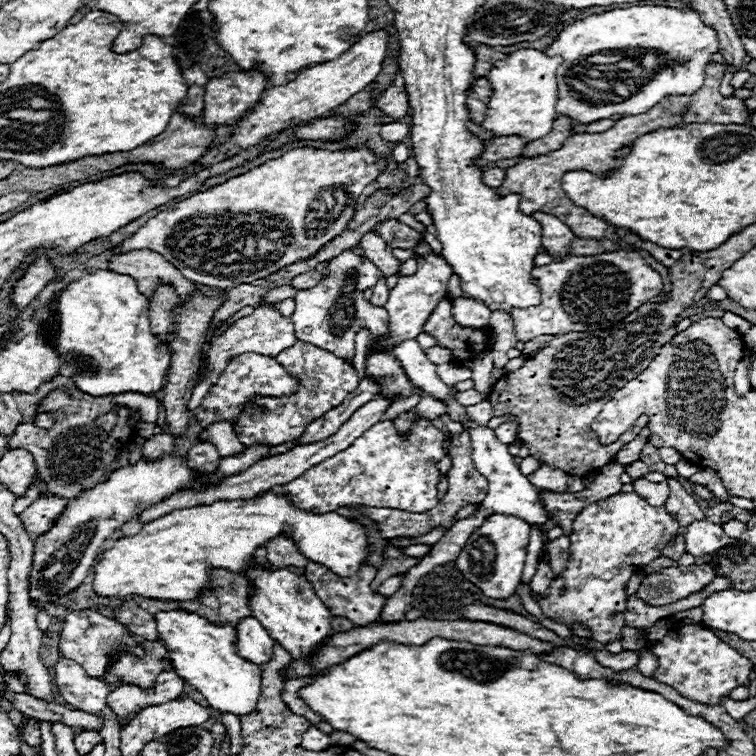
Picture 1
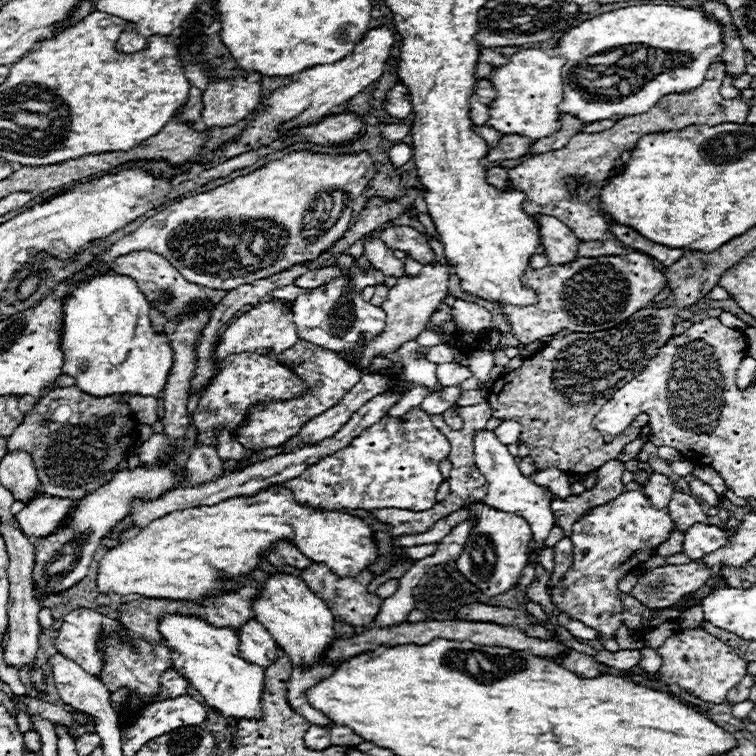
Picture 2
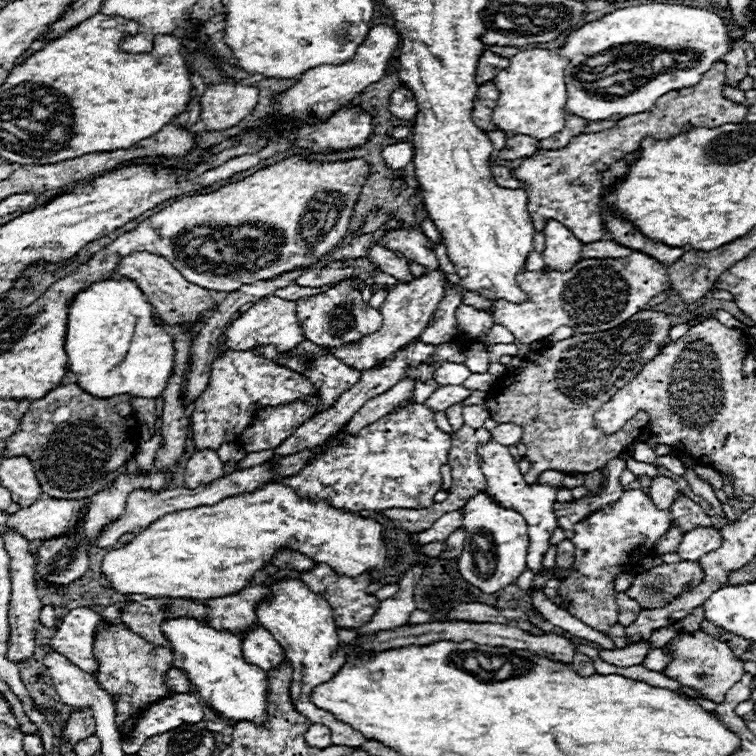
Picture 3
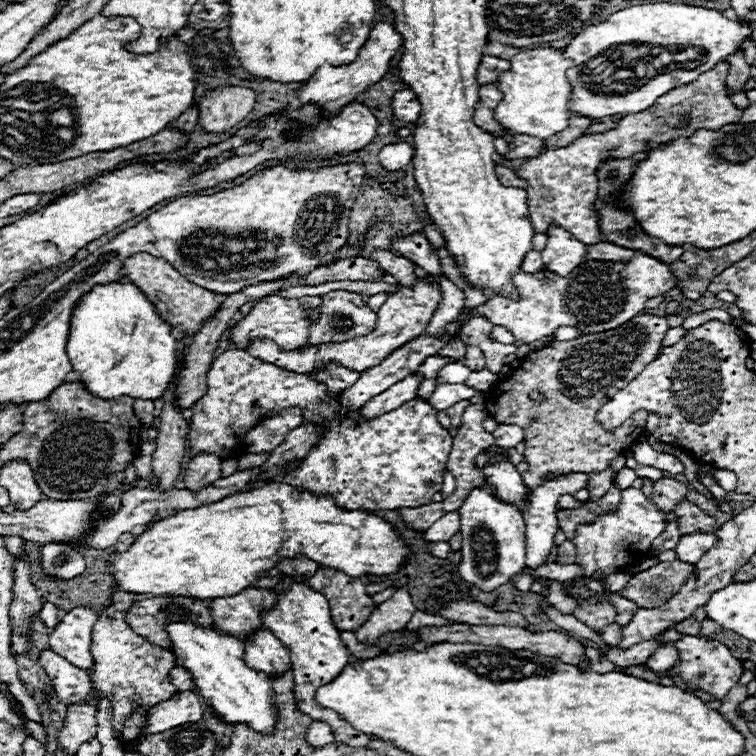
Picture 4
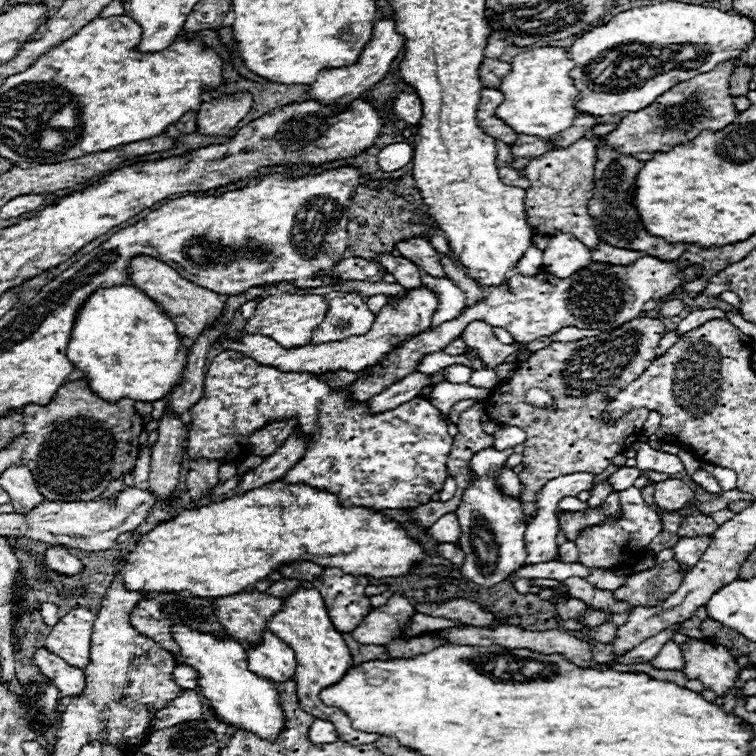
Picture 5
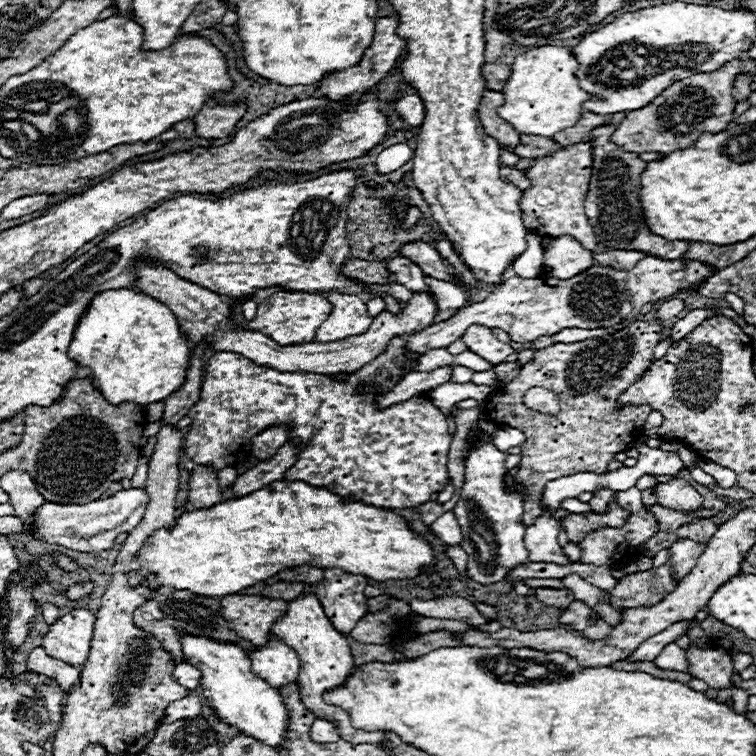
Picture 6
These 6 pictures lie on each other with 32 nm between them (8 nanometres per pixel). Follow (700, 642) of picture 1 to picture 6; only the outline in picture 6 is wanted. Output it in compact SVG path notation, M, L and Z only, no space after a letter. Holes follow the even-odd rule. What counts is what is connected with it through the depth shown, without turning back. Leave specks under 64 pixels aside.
M692 644L686 650L690 668L688 674L692 674L698 680L704 680L710 688L720 690L720 688L728 688L732 684L732 660L730 654L724 648L698 648L696 644Z

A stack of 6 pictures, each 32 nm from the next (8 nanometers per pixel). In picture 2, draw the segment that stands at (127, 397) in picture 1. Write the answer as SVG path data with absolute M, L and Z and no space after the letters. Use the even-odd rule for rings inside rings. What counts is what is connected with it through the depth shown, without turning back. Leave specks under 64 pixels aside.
M132 394L121 395L120 402L127 403L132 412L140 415L139 423L153 425L158 421L157 399L152 396L136 396Z

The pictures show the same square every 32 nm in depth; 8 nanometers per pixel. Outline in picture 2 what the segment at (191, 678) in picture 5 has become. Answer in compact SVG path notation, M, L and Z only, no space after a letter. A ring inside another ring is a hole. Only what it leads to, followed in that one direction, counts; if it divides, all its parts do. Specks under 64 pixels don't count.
M174 668L172 670L166 670L160 676L160 680L162 680L162 694L156 696L152 702L160 702L160 700L168 700L168 698L180 696L180 694L186 694L188 680L184 676L180 676Z

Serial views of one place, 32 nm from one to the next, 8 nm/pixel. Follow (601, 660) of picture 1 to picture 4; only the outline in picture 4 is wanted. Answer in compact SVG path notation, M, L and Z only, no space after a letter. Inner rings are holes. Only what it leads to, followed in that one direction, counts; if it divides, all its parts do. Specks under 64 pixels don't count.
M658 638L640 642L628 650L612 650L608 652L608 660L616 666L636 666L636 664L644 664L656 650L660 648Z

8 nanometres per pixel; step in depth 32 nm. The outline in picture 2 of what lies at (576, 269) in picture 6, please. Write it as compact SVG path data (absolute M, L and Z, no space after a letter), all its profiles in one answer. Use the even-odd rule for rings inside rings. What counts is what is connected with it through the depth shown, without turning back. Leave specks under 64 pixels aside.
M542 216L540 222L544 256L548 258L550 266L564 266L578 258L578 238L572 234L572 230L568 230L568 226L552 216Z

